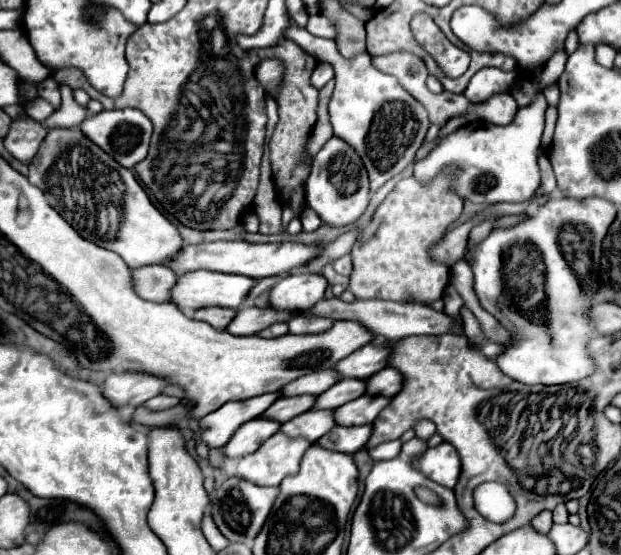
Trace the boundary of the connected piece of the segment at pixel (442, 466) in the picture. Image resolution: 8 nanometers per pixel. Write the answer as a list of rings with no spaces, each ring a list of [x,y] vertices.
[[[443,442],[437,448],[429,448],[429,452],[425,452],[415,464],[427,478],[447,488],[455,488],[461,474],[459,454],[449,442]]]

